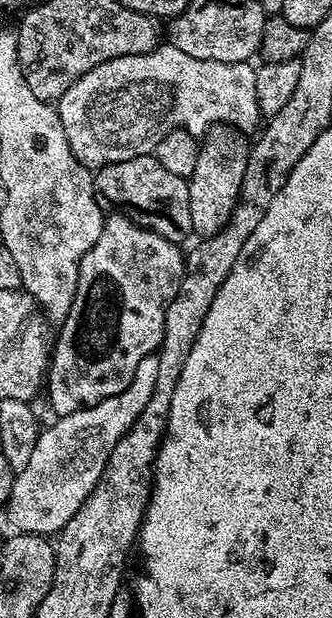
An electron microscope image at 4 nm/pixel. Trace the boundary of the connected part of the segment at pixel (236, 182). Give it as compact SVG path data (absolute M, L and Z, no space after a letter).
M215 125L199 142L198 163L194 163L192 176L187 178L191 232L197 233L197 238L220 232L236 210L250 152L250 141L244 137L247 136L234 125Z

